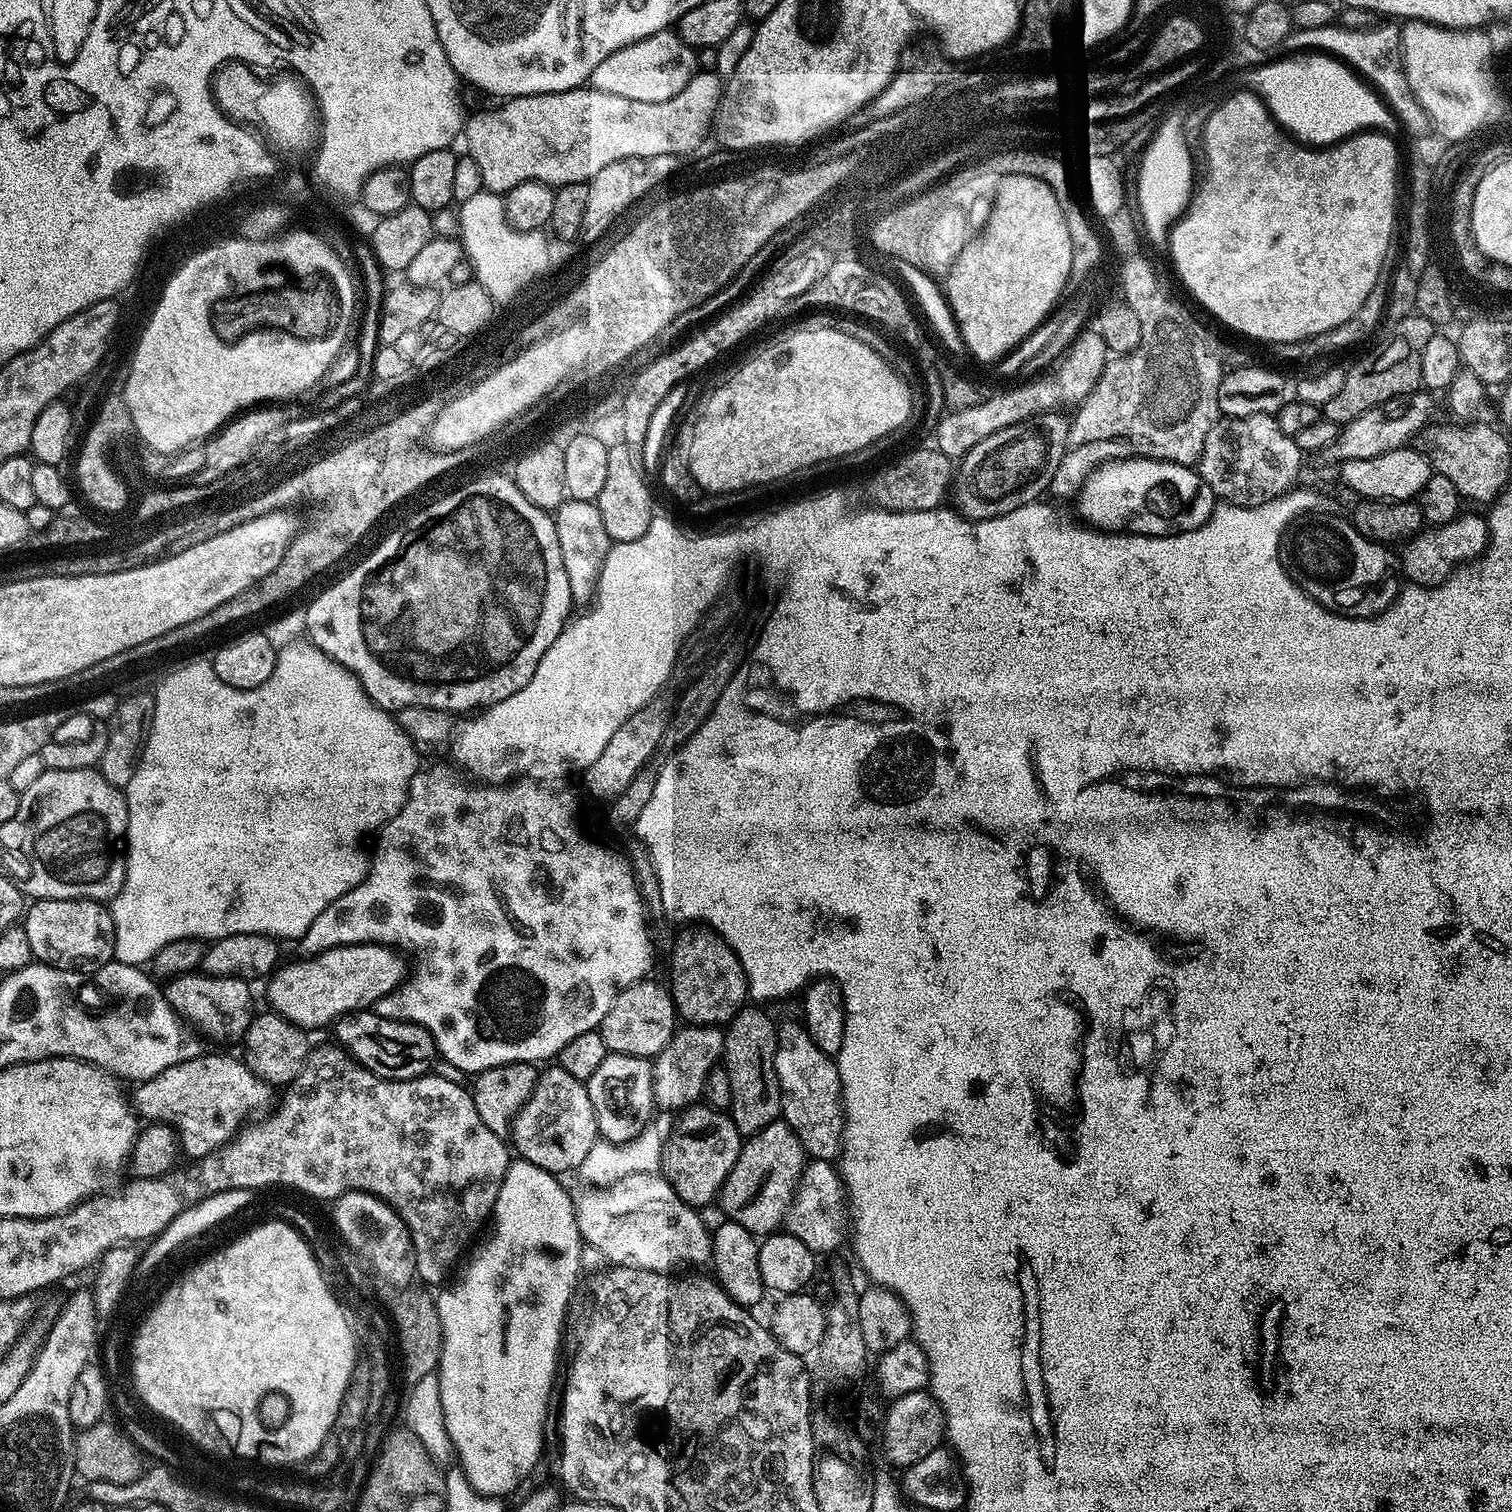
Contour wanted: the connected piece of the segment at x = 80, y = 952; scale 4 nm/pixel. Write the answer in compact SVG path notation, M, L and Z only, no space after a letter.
M50 898L27 905L22 927L39 963L63 968L68 974L89 974L114 960L114 922L111 911L99 900Z

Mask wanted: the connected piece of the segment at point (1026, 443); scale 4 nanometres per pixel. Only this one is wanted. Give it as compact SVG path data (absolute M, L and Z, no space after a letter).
M1059 411L1042 412L1029 420L1006 426L990 438L982 438L959 461L954 472L955 511L969 520L989 520L1018 506L1035 504L1052 486L1054 470L1062 462L1068 446L1069 417Z

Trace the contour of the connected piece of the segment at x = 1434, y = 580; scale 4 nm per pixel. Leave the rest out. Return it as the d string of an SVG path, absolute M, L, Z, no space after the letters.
M1467 512L1455 516L1445 524L1425 527L1403 545L1404 553L1399 553L1398 564L1411 583L1420 584L1424 588L1435 588L1437 584L1444 583L1457 568L1484 553L1484 547L1488 545L1487 519L1483 515L1475 516L1474 513Z

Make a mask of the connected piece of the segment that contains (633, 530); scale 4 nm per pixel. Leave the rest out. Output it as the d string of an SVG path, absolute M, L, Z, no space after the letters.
M625 444L610 446L608 457L610 462L606 465L606 479L602 481L602 494L598 494L594 502L594 512L602 518L609 541L617 544L634 542L634 538L642 538L642 534L650 530L650 522L654 519L649 477Z

